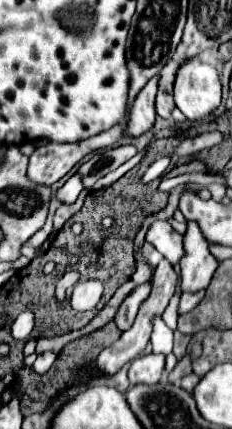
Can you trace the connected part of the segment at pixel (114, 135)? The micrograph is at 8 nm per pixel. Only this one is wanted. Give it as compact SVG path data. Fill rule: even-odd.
M125 123L115 125L109 131L103 131L91 139L85 139L81 143L49 143L41 145L33 151L31 163L27 169L27 177L35 183L53 185L61 177L65 177L83 157L87 157L93 151L105 149L115 145L125 131Z

